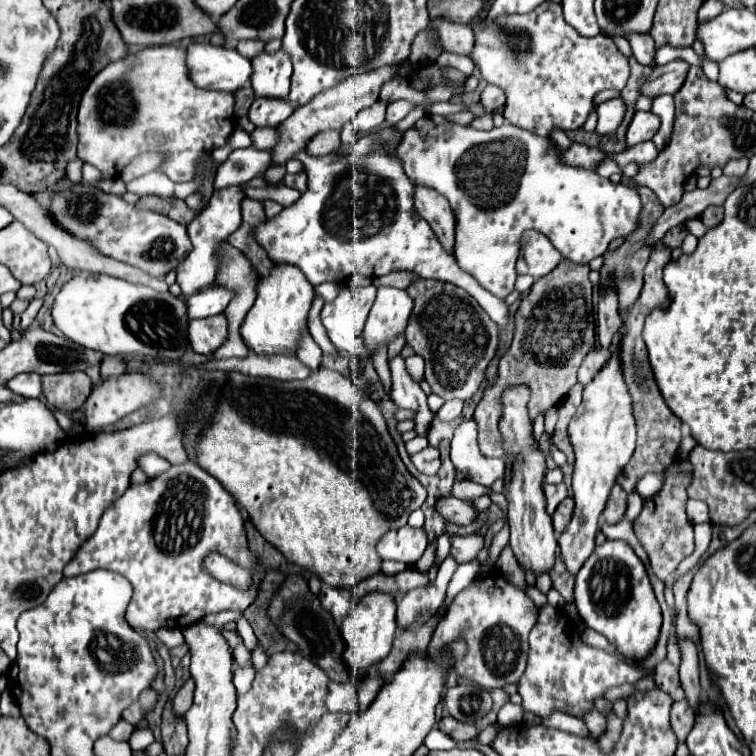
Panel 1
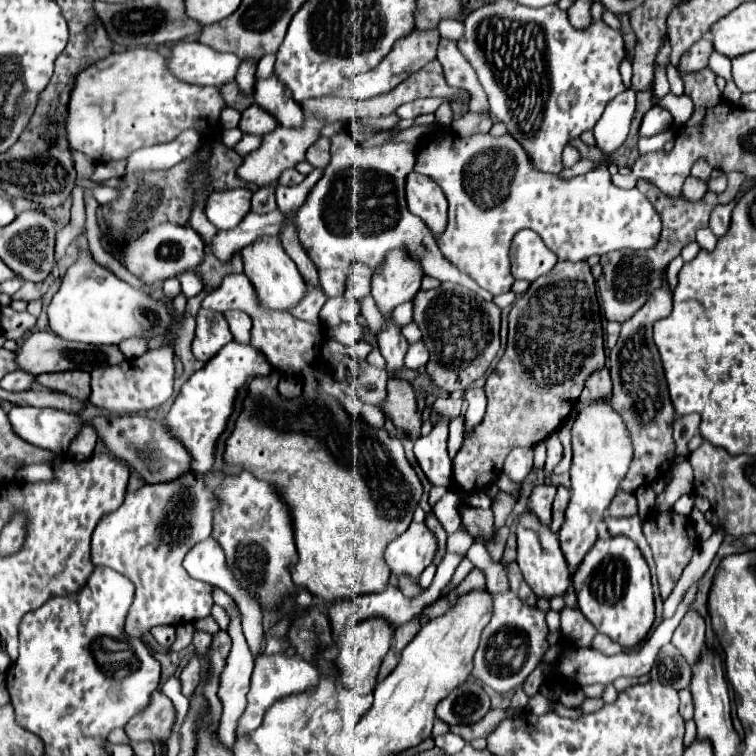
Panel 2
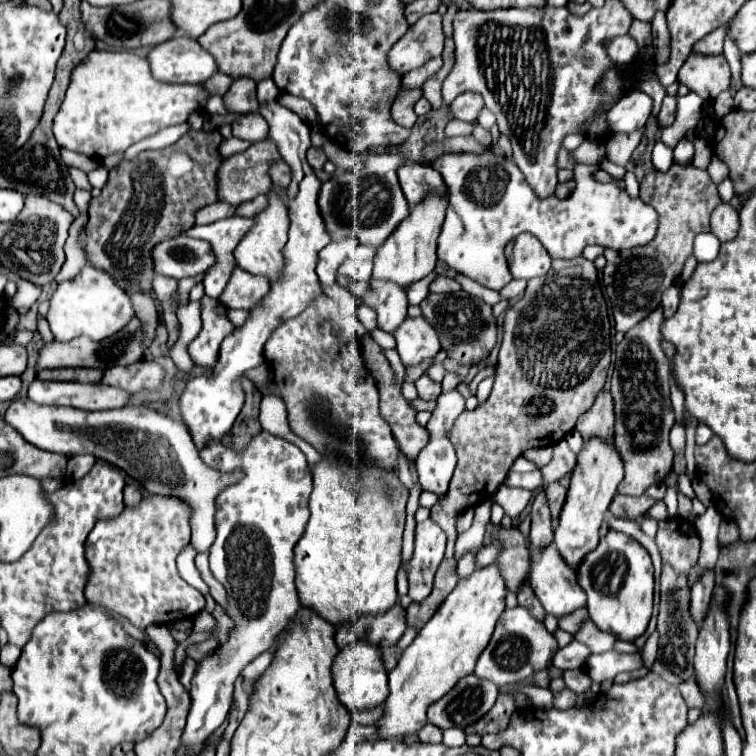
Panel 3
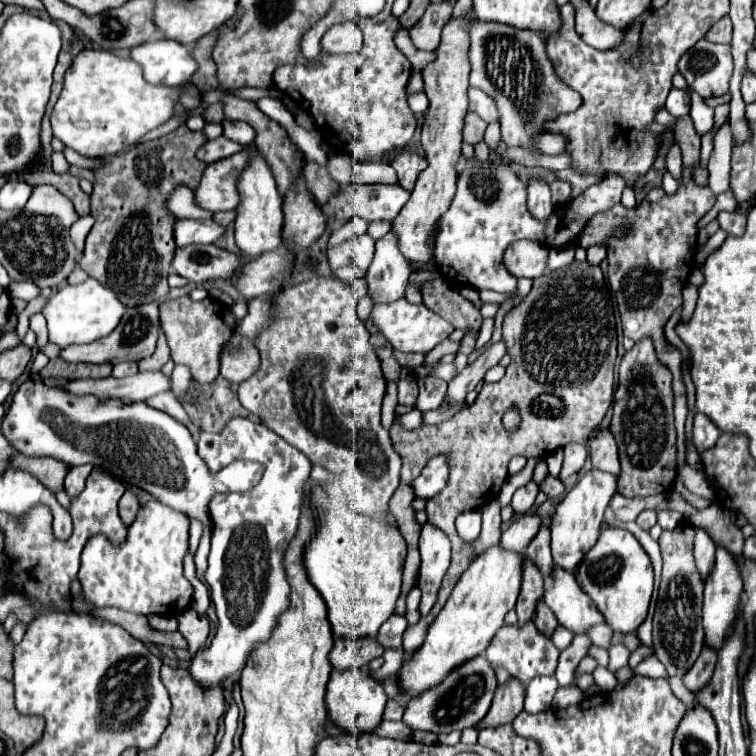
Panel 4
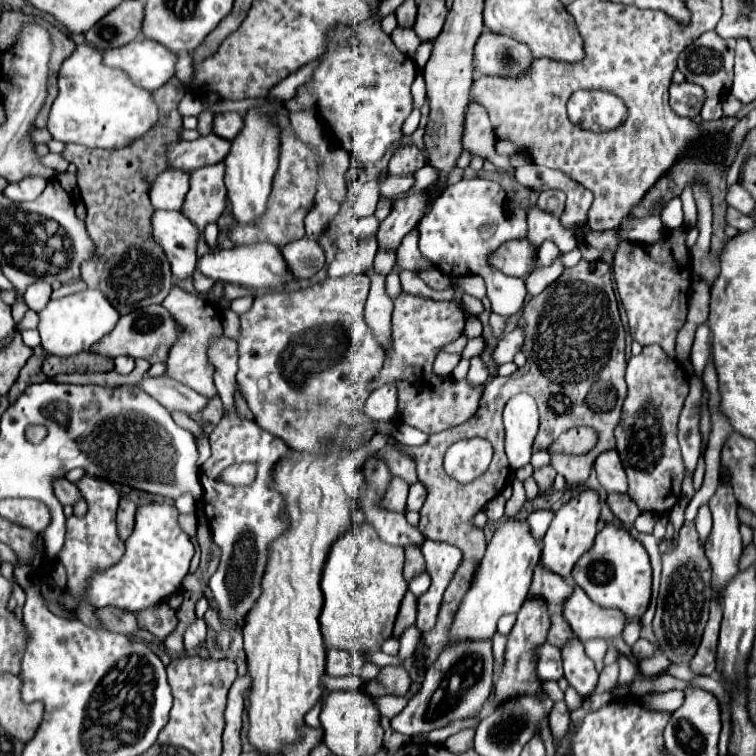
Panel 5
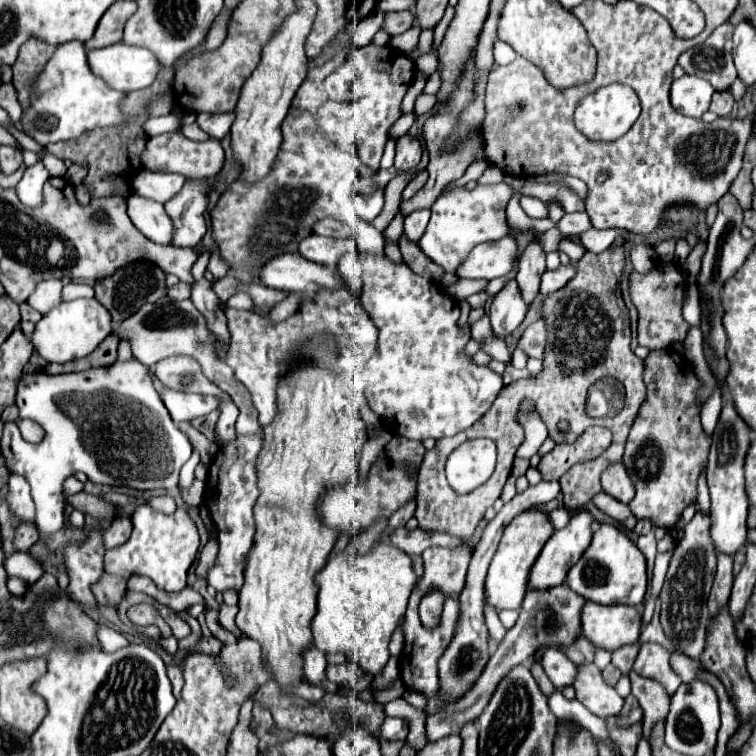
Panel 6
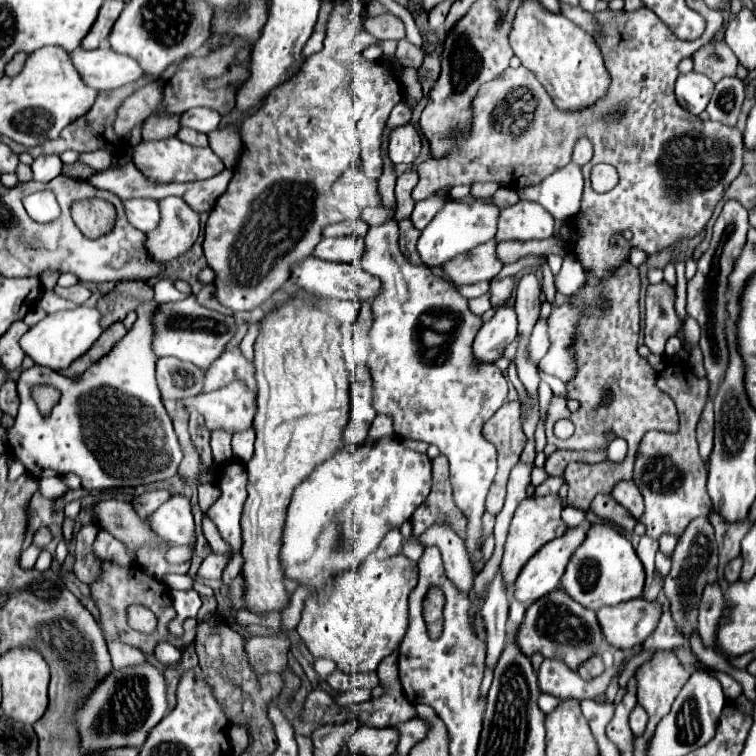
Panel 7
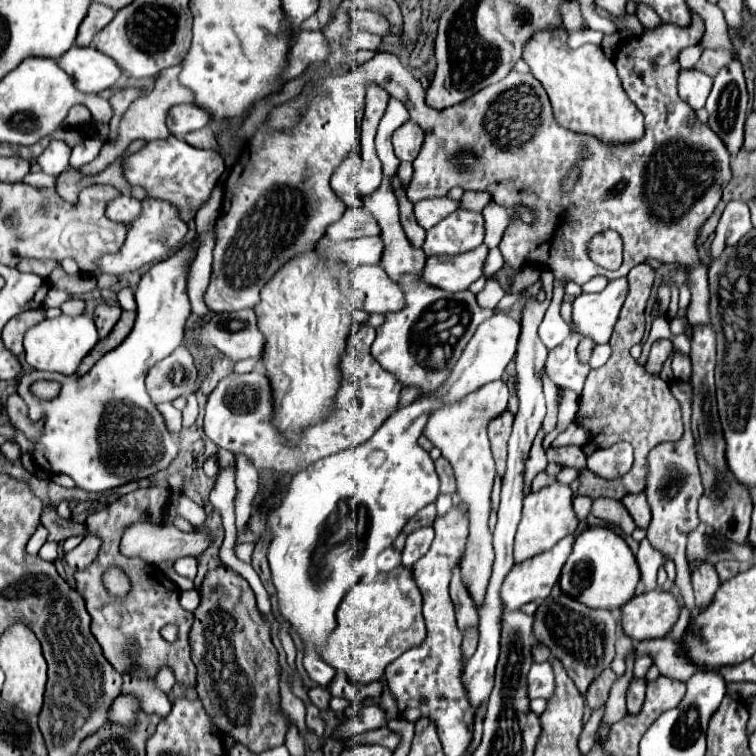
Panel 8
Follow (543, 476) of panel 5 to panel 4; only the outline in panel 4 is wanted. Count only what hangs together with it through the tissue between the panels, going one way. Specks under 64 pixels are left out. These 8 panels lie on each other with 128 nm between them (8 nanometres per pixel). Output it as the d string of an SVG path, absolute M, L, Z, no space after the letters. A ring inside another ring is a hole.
M548 476L548 478L540 484L540 490L542 490L550 500L558 500L558 498L566 492L564 484L562 484L558 478L552 478L552 476Z

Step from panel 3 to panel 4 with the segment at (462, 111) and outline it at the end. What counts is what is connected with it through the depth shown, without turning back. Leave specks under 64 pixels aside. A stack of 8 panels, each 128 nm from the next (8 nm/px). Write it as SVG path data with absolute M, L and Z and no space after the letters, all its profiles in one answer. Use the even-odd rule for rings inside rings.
M470 88L470 90L468 90L468 100L470 100L468 112L476 112L476 114L478 114L482 120L486 120L486 122L498 120L496 104L494 104L494 100L492 100L488 94L480 92L478 88Z

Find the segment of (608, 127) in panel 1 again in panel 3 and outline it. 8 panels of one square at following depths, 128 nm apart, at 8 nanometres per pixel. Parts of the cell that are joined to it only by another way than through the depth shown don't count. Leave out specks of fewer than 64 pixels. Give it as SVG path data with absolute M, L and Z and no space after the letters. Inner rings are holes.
M490 146L480 154L474 152L446 154L436 162L432 162L432 168L442 174L450 200L446 210L446 220L438 236L438 258L444 260L450 268L456 268L464 276L470 276L478 284L488 286L492 290L502 290L512 280L512 274L504 258L504 246L522 232L534 234L544 244L544 248L550 252L552 258L562 258L562 260L582 256L582 250L590 244L612 250L630 250L646 246L654 240L658 232L658 212L650 204L646 204L642 198L628 196L626 190L620 190L614 184L602 184L594 178L594 174L602 170L600 162L590 166L586 164L576 166L580 168L580 172L576 172L576 188L566 200L558 200L556 196L538 198L530 188L530 184L526 182L520 168L516 166L516 162L508 158L498 146Z

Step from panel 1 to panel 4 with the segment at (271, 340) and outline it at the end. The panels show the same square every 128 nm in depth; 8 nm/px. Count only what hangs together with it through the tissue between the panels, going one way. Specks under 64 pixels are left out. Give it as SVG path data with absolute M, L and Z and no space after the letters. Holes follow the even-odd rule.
M258 152L248 162L246 172L240 176L240 204L236 208L236 246L240 248L242 256L258 258L266 252L274 252L280 248L280 236L284 228L284 212L282 212L282 196L276 190L274 176L268 164L258 156Z

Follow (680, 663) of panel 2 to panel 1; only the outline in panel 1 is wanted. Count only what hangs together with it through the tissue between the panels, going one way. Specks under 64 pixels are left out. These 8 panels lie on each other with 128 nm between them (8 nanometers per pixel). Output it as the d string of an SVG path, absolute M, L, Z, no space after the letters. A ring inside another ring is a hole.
M664 660L664 662L656 668L654 678L656 678L656 686L658 686L660 690L668 692L674 702L678 702L678 700L684 698L684 692L682 692L680 682L678 682L678 668L674 668L668 660Z

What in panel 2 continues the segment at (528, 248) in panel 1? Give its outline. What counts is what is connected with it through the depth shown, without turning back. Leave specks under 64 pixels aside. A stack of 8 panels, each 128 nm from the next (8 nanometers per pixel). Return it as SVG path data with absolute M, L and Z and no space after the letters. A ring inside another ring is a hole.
M520 230L512 242L512 274L514 278L522 278L534 282L536 278L548 274L558 262L556 254L546 248L540 236L532 230Z

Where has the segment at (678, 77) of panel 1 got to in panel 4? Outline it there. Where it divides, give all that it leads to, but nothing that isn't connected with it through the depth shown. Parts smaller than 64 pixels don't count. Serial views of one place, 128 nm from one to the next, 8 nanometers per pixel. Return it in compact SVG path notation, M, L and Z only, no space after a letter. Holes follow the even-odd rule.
M722 18L718 20L706 34L706 40L708 42L714 42L714 44L728 44L732 38L732 22L730 18Z

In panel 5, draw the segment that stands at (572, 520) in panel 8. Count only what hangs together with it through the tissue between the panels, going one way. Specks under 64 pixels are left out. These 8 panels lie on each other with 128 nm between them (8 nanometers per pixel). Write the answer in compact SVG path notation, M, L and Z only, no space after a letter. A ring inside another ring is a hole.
M524 522L502 524L488 542L486 554L474 572L476 576L454 614L448 644L456 640L492 640L498 618L508 612L518 612L526 600L532 582L532 568L536 566L538 558L540 546L536 540L532 540Z

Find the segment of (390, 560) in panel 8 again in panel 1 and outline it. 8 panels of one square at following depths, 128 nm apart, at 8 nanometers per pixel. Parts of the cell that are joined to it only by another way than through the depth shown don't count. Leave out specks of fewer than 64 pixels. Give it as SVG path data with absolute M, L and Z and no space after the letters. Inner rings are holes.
M426 446L424 450L420 450L418 454L412 456L412 462L420 474L434 476L440 468L440 452L432 446Z

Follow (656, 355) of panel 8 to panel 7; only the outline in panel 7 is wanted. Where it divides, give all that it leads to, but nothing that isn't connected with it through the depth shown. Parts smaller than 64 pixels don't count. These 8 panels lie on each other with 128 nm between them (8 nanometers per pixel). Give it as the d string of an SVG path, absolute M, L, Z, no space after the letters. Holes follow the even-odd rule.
M668 282L648 286L646 290L646 326L644 326L644 344L652 354L664 354L666 340L676 336L682 328L682 320L674 308L676 292Z

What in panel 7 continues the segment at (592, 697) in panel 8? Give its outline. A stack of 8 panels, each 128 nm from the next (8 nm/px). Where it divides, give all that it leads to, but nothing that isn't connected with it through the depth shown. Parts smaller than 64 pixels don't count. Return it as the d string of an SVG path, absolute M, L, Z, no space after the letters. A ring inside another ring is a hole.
M598 654L590 656L586 662L582 662L582 664L580 664L578 672L580 672L580 676L584 676L586 680L590 680L590 678L598 676L600 672L604 672L604 664L602 664L602 658L600 658Z

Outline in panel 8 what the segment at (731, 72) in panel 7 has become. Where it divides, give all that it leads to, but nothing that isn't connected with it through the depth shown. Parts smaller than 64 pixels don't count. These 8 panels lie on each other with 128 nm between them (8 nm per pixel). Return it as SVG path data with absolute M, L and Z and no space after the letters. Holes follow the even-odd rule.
M704 50L696 64L696 70L706 72L710 78L714 78L718 70L724 68L730 60L732 60L732 54L728 50Z

